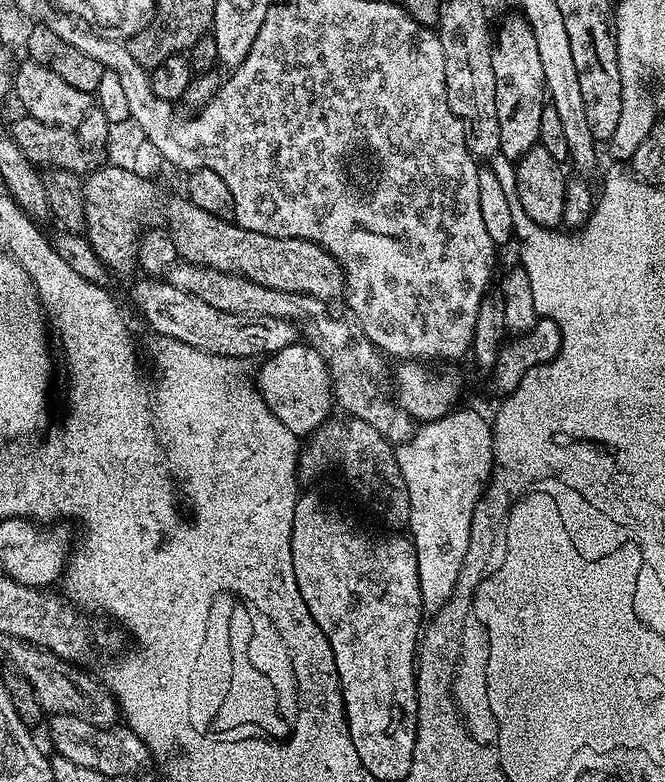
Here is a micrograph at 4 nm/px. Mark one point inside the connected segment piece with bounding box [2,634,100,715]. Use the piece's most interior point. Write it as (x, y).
(59, 685)

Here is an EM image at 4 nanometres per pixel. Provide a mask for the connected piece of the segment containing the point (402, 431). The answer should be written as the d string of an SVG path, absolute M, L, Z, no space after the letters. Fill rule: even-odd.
M324 324L324 336L328 336L328 340L324 340L324 344L328 344L328 353L323 357L332 376L335 403L352 408L351 415L355 419L370 422L370 426L374 426L374 430L394 446L409 439L414 431L414 421L397 403L385 353L372 344L370 338L364 340L364 332L356 332L356 328L352 328L352 348L344 348L344 340L340 340L336 332L328 332L328 324Z

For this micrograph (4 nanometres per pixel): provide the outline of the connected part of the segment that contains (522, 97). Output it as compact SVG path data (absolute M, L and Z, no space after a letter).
M520 22L517 28L504 28L494 36L492 65L496 79L496 105L498 106L498 134L500 152L510 161L518 161L540 138L542 110L546 106L546 91L538 42L534 30Z

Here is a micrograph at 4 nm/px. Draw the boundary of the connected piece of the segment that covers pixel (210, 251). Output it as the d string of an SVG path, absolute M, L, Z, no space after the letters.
M152 178L144 192L148 192L152 200L144 200L144 204L148 204L148 212L140 212L140 220L136 220L136 224L142 224L145 230L167 229L181 261L202 264L216 272L245 276L262 286L308 295L321 302L336 300L339 296L341 299L345 295L342 266L313 240L270 238L266 234L254 234L254 230L246 230L241 224L223 220L194 206L187 195L171 196L163 192L160 184Z

